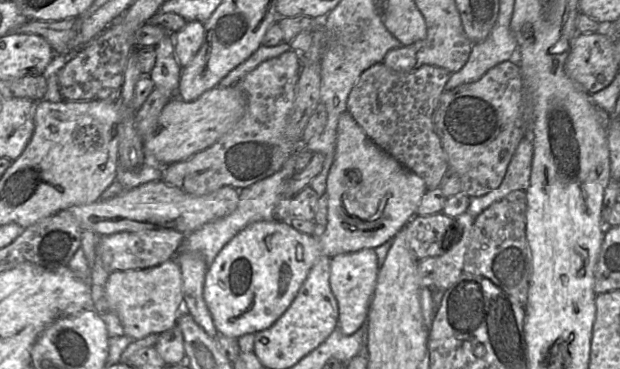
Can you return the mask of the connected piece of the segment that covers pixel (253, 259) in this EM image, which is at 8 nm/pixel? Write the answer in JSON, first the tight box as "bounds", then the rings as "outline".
{"bounds":[203,111,426,339],"outline":[[[344,111],[339,116],[334,161],[327,176],[328,221],[323,235],[314,238],[301,233],[290,221],[257,221],[241,230],[209,265],[203,297],[219,335],[239,339],[245,334],[256,334],[270,328],[289,308],[319,256],[333,258],[342,253],[375,249],[392,240],[417,215],[426,191],[425,181],[420,176],[377,146],[352,115]]]}

